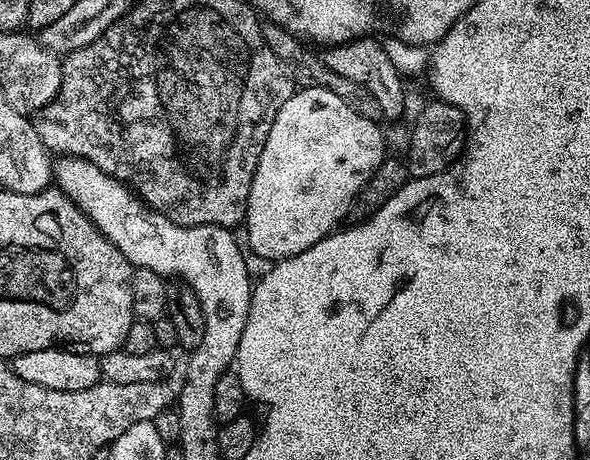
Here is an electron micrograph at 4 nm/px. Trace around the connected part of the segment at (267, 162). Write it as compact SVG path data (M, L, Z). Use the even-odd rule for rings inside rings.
M302 87L295 91L284 103L284 107L280 107L280 111L272 123L272 131L268 131L268 139L264 143L264 151L260 155L260 163L254 172L250 194L246 200L246 216L244 218L247 241L245 241L245 244L248 246L248 249L248 244L250 244L250 249L256 256L263 257L266 263L273 263L288 259L292 255L300 255L300 251L308 251L308 247L320 243L320 239L324 239L328 234L335 232L347 220L347 213L360 190L369 183L370 177L381 167L382 161L385 161L388 157L386 141L382 138L382 127L379 122L352 111L352 107L348 107L348 103L344 103L344 99L340 99L340 95L332 95L332 91L321 87Z

